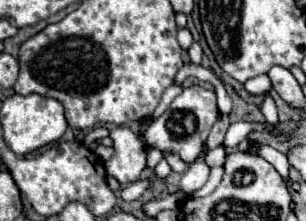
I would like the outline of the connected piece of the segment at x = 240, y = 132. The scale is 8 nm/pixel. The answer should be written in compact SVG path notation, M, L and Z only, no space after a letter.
M238 121L230 125L228 133L226 133L226 139L224 139L224 145L228 149L234 149L238 145L242 145L246 139L248 139L248 133L252 131L263 131L265 128L264 124L247 122L247 121Z

